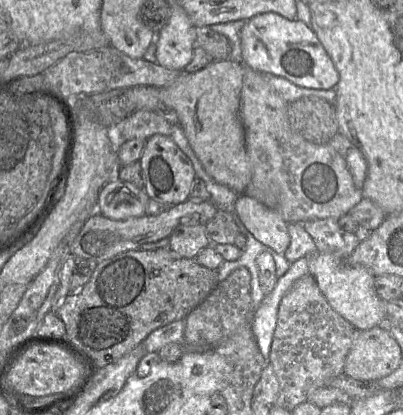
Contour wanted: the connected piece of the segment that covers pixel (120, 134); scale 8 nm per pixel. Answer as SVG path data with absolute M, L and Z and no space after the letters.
M136 110L115 126L108 128L109 138L147 140L155 134L171 136L172 124L157 113L149 110Z

